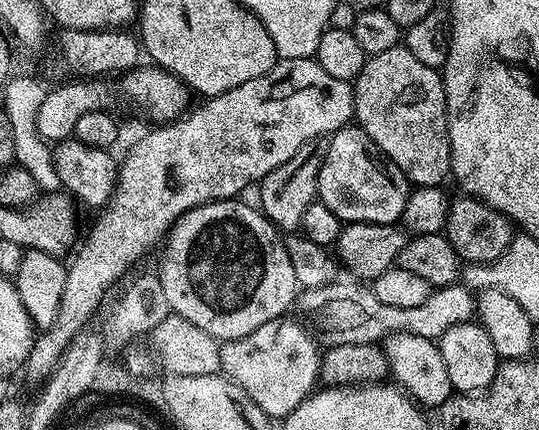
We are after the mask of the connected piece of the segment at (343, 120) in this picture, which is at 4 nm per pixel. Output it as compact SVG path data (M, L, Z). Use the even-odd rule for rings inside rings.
M315 58L310 59L280 59L270 70L262 73L262 77L254 77L254 81L246 81L246 85L238 85L238 89L230 89L221 95L214 95L203 100L201 107L193 106L183 117L163 125L153 126L153 131L148 131L132 148L128 151L124 163L119 164L118 174L116 176L116 188L113 189L112 195L108 202L104 204L100 215L96 219L96 224L92 227L92 232L88 237L79 244L80 252L73 257L72 263L67 264L68 272L66 273L66 289L62 289L62 305L58 305L58 317L54 317L54 325L43 328L33 338L32 348L29 351L28 359L25 360L22 371L29 375L32 379L43 381L51 375L52 371L58 365L58 361L66 353L66 349L70 345L70 341L80 331L85 330L88 318L95 313L100 307L100 302L104 299L104 294L111 289L112 283L116 283L128 271L128 266L136 262L150 247L156 242L163 240L168 231L171 230L172 224L184 215L190 209L201 207L203 203L213 203L216 199L234 199L237 198L248 186L259 184L261 179L265 179L270 173L274 173L274 169L278 169L278 165L286 165L286 161L290 161L290 157L294 157L294 153L298 153L298 149L302 149L302 145L307 143L315 143L323 140L325 137L331 136L332 132L340 131L344 127L349 126L353 122L356 106L354 105L354 93L352 92L353 84L346 81L338 81L338 77L330 77L330 73L326 73L326 69L322 69L322 65L318 65Z

